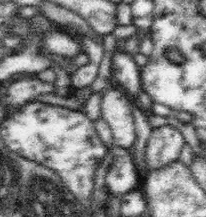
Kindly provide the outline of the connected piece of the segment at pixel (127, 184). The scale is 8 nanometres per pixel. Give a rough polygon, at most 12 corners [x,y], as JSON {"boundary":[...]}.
{"boundary":[[115,147],[115,164],[105,183],[110,194],[122,196],[143,176],[129,149]]}

